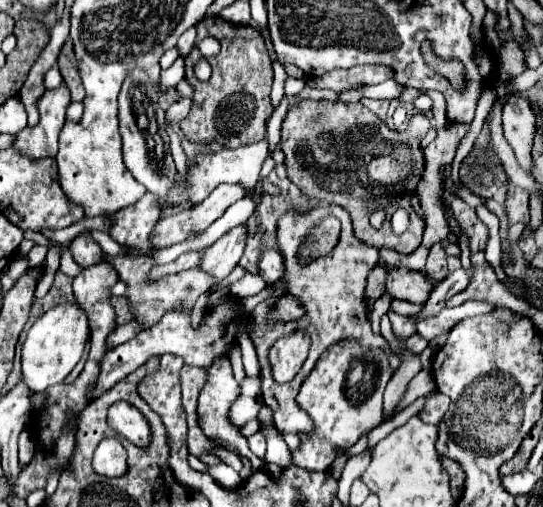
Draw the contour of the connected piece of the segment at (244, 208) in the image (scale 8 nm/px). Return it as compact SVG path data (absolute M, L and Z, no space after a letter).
M240 199L236 201L230 209L226 209L226 213L214 221L202 235L194 237L192 241L182 241L176 243L168 249L156 249L156 255L152 257L154 261L174 261L178 255L188 253L188 251L202 251L208 249L216 239L220 239L224 233L228 233L230 229L242 225L248 217L252 217L256 211L256 203L254 199Z

